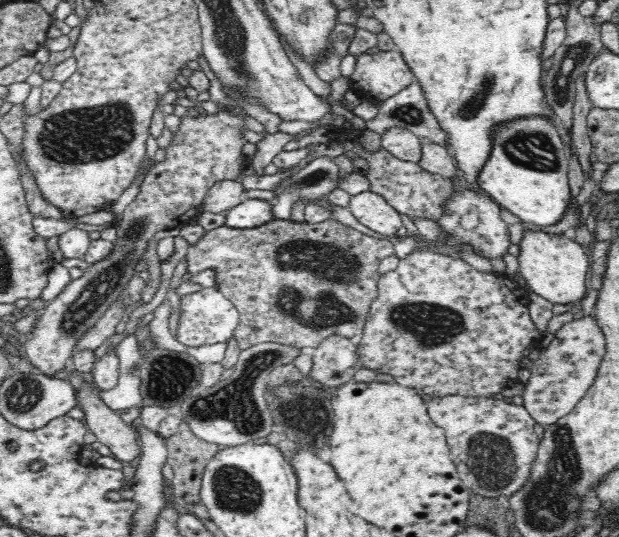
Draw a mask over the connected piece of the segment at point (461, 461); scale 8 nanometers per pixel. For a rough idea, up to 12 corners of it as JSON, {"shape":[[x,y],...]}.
{"shape":[[441,396],[426,412],[473,496],[528,482],[540,440],[522,405]]}

